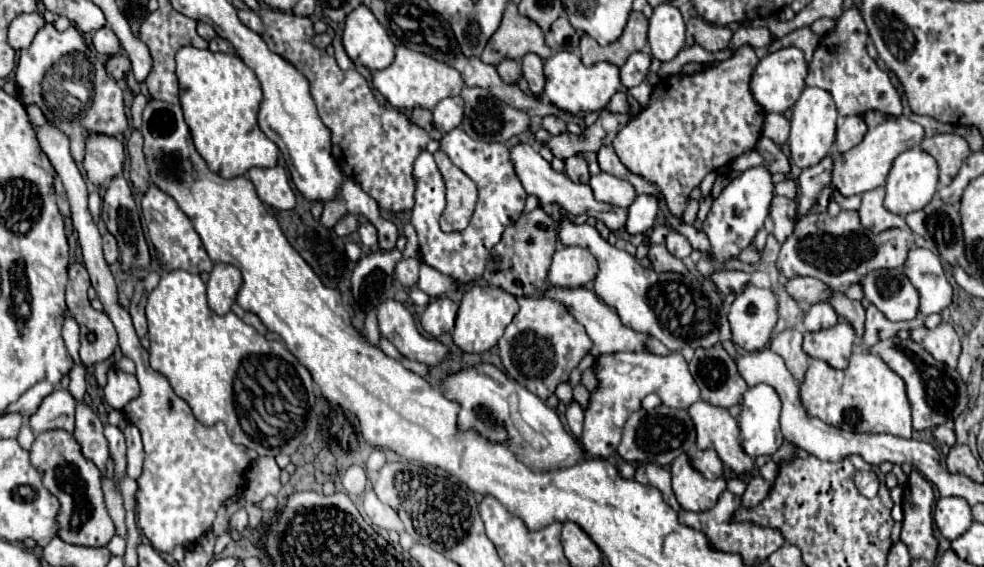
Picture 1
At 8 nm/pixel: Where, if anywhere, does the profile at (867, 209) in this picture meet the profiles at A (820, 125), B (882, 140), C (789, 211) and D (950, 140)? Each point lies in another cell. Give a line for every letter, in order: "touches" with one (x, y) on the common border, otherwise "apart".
A: apart
B: touches (872, 189)
C: apart
D: apart

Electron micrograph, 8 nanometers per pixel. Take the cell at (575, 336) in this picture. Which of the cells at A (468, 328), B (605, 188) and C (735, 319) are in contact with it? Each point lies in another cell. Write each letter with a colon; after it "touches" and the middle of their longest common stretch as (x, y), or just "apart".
A: touches (508, 323)
B: apart
C: apart

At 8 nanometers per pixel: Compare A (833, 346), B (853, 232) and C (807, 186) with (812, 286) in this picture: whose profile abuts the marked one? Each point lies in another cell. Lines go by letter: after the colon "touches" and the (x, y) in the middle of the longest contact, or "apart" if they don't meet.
A: apart
B: touches (812, 277)
C: apart

